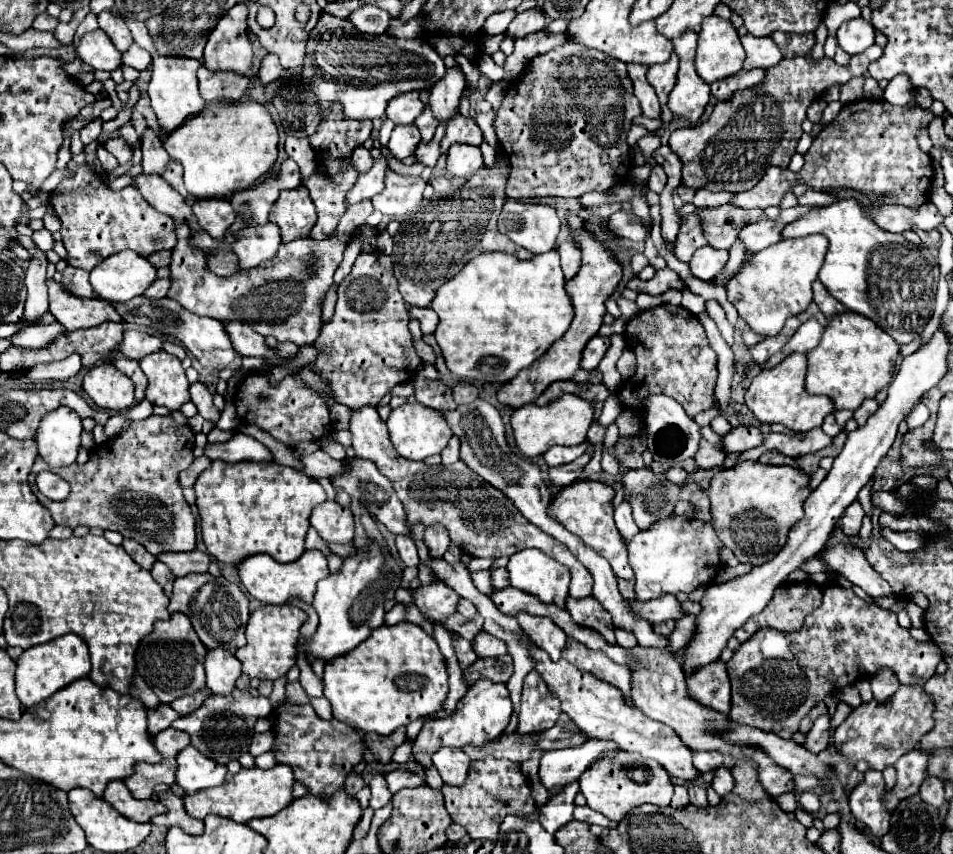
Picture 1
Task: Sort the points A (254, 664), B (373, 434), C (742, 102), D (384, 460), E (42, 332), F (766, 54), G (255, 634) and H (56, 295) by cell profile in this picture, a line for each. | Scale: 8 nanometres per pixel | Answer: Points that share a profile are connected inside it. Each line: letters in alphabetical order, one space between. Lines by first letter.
A G
B D
C
E
F
H

